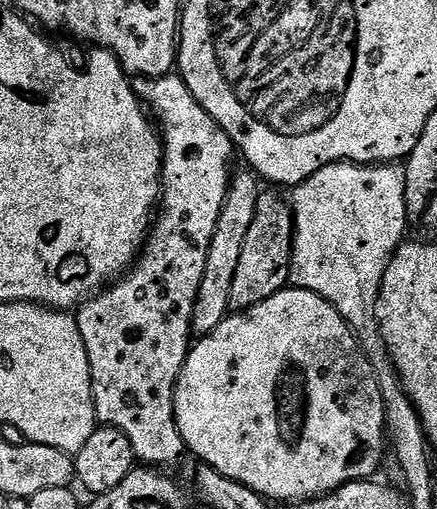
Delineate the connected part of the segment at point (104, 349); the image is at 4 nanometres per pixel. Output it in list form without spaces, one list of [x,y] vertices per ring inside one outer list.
[[[170,72],[158,78],[137,76],[132,79],[132,84],[137,97],[163,127],[163,185],[159,209],[144,239],[143,249],[128,273],[116,284],[90,297],[76,311],[75,317],[89,357],[98,423],[113,426],[123,432],[138,463],[149,468],[169,468],[165,466],[179,461],[187,454],[185,441],[181,439],[173,415],[173,393],[185,358],[191,349],[189,334],[191,335],[193,330],[193,305],[199,296],[203,268],[207,268],[207,252],[217,227],[219,212],[225,203],[226,192],[229,190],[229,161],[232,160],[233,154],[235,158],[235,145],[225,129],[199,105],[195,96],[191,96],[180,73]]]

